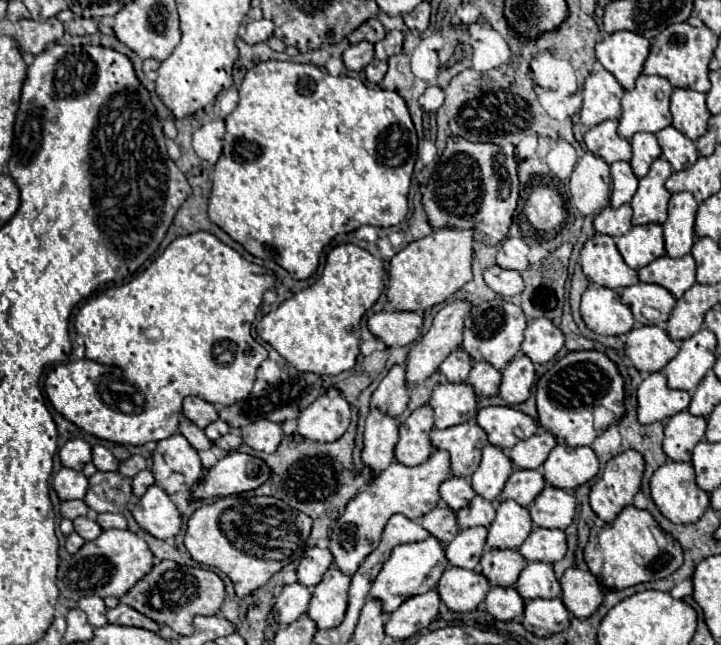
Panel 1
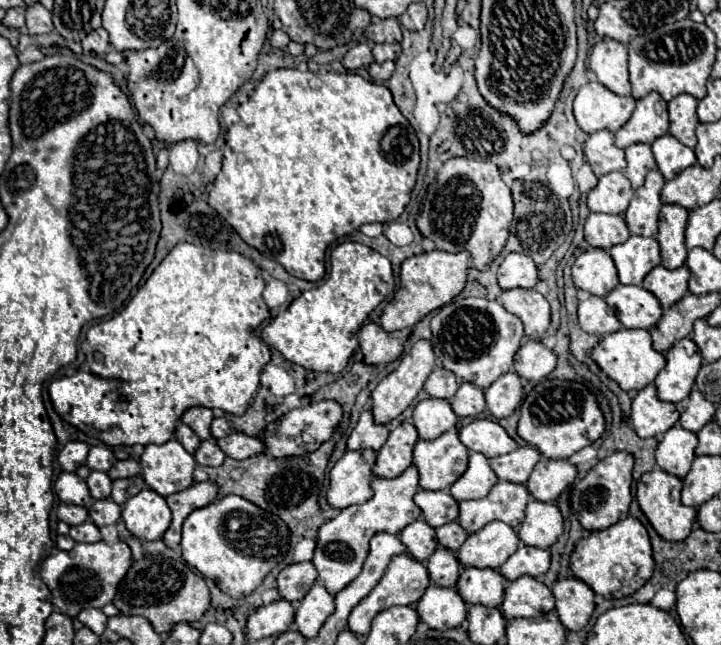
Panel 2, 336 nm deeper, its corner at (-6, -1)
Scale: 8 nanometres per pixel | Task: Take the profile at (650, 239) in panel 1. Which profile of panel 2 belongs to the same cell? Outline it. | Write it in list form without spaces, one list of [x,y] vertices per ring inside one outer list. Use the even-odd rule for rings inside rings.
[[[630,235],[626,243],[610,249],[610,257],[616,263],[622,285],[642,285],[642,279],[660,265],[660,245],[656,237]]]

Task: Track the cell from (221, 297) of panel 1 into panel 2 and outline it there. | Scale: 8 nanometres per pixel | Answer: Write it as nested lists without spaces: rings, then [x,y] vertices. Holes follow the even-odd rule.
[[[178,243],[168,255],[166,259],[154,269],[154,273],[148,277],[148,281],[140,287],[140,291],[136,293],[136,297],[132,297],[128,304],[121,311],[115,313],[114,317],[110,317],[100,323],[93,324],[86,333],[86,339],[88,343],[87,349],[94,351],[94,357],[90,361],[90,371],[76,371],[74,375],[70,377],[60,377],[60,379],[54,379],[50,383],[50,398],[56,413],[68,421],[70,425],[82,429],[86,435],[90,437],[96,437],[101,442],[109,447],[126,447],[139,444],[148,445],[148,443],[166,443],[172,439],[174,435],[174,429],[182,417],[182,413],[190,407],[208,407],[208,409],[222,409],[226,413],[234,413],[234,415],[242,415],[250,403],[250,399],[255,397],[256,391],[258,391],[258,385],[260,385],[260,373],[264,369],[264,365],[270,361],[270,349],[268,345],[258,337],[256,333],[256,327],[262,325],[268,317],[270,317],[270,311],[262,299],[262,291],[264,291],[264,279],[260,275],[260,267],[244,257],[242,253],[236,253],[236,251],[214,251],[210,247],[202,247],[202,245],[192,245],[192,243]]]

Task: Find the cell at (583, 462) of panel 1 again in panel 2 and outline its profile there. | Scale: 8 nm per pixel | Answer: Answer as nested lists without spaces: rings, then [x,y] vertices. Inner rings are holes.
[[[540,457],[536,463],[526,487],[538,501],[556,501],[558,495],[574,483],[578,471],[566,459],[548,459]]]

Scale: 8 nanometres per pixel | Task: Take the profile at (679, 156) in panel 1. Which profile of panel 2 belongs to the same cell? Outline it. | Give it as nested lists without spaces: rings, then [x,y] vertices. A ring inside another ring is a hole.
[[[662,135],[652,143],[652,153],[658,163],[660,173],[666,179],[674,179],[680,171],[692,167],[696,163],[694,149],[682,145],[676,137],[672,135]]]

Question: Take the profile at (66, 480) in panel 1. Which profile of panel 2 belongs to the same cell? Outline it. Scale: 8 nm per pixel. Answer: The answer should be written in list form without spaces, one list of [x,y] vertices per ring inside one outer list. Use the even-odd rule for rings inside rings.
[[[62,473],[54,483],[54,491],[62,503],[74,503],[74,505],[92,503],[86,481],[80,479],[76,473]]]

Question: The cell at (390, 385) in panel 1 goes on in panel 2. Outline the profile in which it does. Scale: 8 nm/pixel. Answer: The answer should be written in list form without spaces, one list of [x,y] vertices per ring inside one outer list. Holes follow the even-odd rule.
[[[364,409],[362,415],[360,415],[360,421],[358,425],[354,427],[354,431],[350,433],[350,439],[348,439],[348,449],[380,449],[386,439],[388,439],[390,431],[386,425],[380,425],[374,421],[374,415],[370,409]]]

